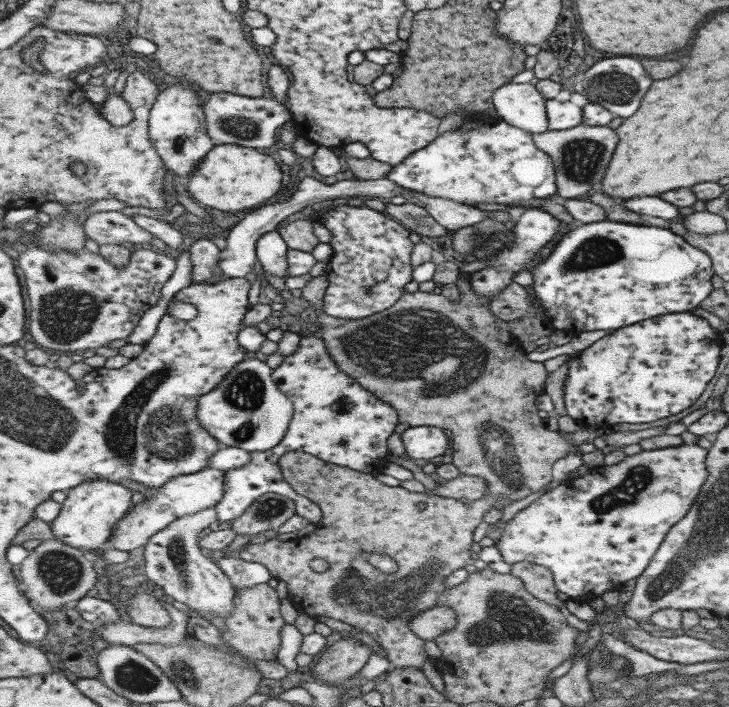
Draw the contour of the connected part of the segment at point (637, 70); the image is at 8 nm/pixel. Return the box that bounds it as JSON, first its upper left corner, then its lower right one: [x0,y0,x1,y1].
[573,56,653,118]

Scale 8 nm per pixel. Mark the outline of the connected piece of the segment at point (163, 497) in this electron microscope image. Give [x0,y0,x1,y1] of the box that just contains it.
[105,467,227,552]

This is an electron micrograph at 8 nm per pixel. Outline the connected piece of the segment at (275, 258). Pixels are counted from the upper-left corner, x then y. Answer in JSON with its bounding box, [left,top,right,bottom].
[256,233,288,277]

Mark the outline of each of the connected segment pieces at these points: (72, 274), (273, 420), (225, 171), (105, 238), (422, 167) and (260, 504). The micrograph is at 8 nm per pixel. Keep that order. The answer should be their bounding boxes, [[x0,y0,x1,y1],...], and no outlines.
[[19,243,177,354],[197,357,294,453],[188,144,283,212],[83,211,152,246],[386,120,558,205],[231,493,297,535]]

